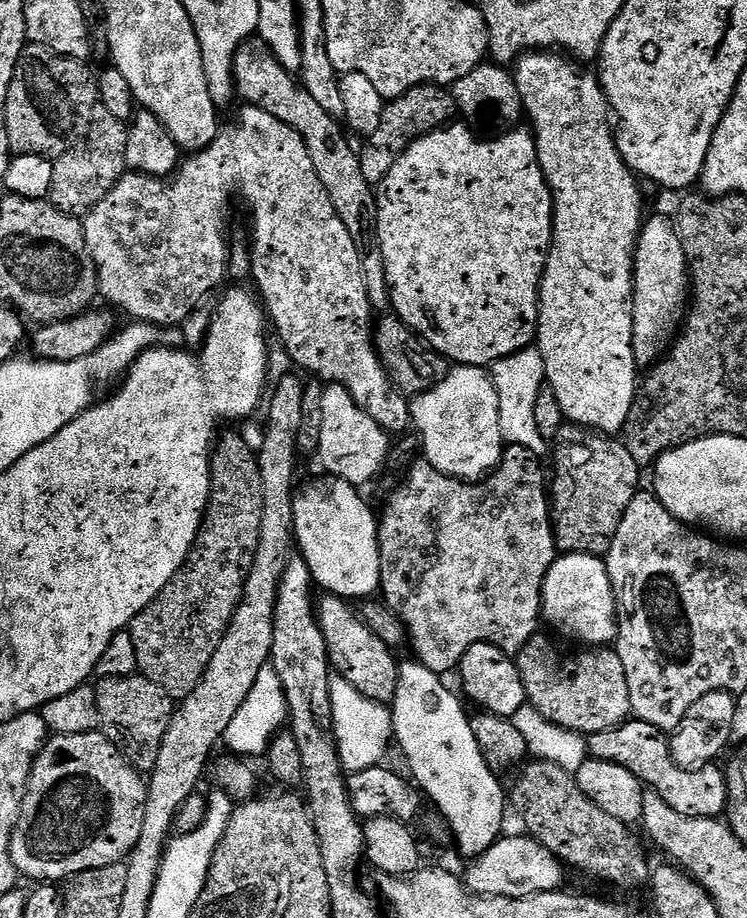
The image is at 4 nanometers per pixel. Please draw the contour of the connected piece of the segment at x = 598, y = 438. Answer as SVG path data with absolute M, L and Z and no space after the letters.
M564 423L562 430L558 430L556 435L554 452L555 448L556 478L552 478L550 482L550 511L557 549L564 554L603 557L614 542L614 534L618 534L618 526L622 526L622 514L626 514L626 506L630 506L637 492L641 491L642 465L634 462L623 439L594 432L590 428L581 428L578 424Z

